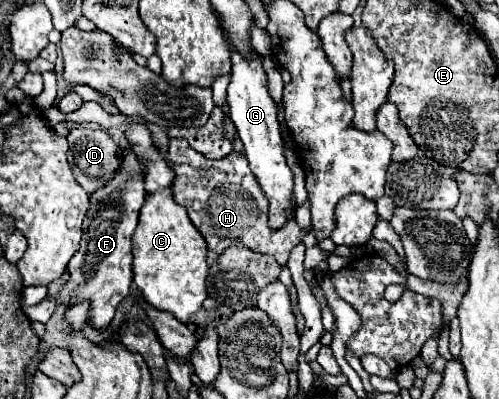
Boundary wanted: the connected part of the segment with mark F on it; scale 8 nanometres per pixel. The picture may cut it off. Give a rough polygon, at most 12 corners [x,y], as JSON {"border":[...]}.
{"border":[[125,151],[91,195],[81,247],[57,297],[31,321],[89,301],[105,331],[133,283],[131,237],[145,201],[141,163]]}

